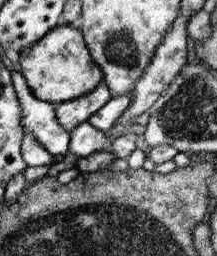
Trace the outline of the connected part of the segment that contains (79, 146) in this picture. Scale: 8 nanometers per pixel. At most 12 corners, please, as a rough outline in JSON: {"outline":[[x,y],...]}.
{"outline":[[83,121],[71,129],[69,152],[85,157],[114,154],[107,133]]}

